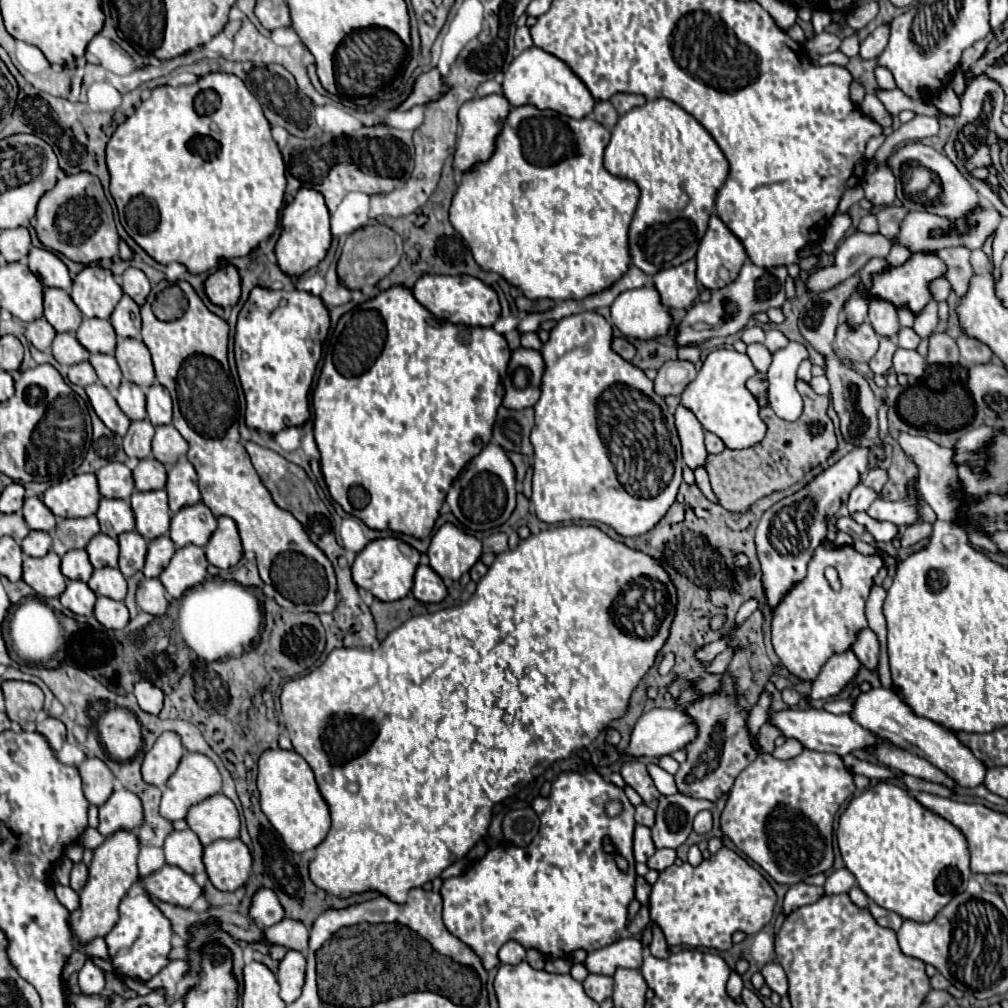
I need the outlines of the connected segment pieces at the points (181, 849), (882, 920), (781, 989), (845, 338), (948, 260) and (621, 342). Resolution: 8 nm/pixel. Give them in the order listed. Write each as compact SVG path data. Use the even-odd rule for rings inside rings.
M190 829L184 831L172 831L164 841L164 855L168 865L180 867L188 875L204 873L204 861L202 861L202 843L198 835Z
M874 901L870 903L870 907L868 907L868 909L870 909L872 917L878 921L878 925L888 927L888 929L892 929L892 931L898 931L898 929L900 929L900 925L902 925L902 917L900 917L898 913L888 911L888 909L880 907L880 905L876 905Z
M768 963L764 969L762 969L762 975L766 979L766 985L776 991L778 995L786 995L788 993L788 979L786 979L786 973L784 969L780 967L780 963Z
M840 321L836 329L836 347L848 361L868 363L870 357L878 351L878 335L868 321L858 327L850 327L850 323Z
M948 247L942 251L934 251L934 255L940 257L946 265L944 279L948 279L956 295L962 297L968 291L970 277L974 275L974 269L970 265L970 251L966 247Z
M624 337L612 339L612 351L616 351L616 353L618 353L622 359L626 359L626 361L630 361L630 359L634 357L634 353L636 353L634 345L632 345L630 341L626 341Z

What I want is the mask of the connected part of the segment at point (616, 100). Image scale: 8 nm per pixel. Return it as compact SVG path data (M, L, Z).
M616 93L610 97L610 103L614 105L614 109L618 111L618 115L624 115L628 113L630 109L638 107L638 105L644 105L646 99L642 95L630 95L630 93Z

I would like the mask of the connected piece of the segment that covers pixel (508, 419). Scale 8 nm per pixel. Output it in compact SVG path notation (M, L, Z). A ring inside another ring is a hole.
M498 409L498 417L494 423L494 441L504 451L518 451L524 455L532 455L532 443L530 443L530 431L534 427L534 409Z

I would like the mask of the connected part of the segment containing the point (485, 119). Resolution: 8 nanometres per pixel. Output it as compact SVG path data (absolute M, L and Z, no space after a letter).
M492 93L486 97L474 97L460 107L458 119L462 125L462 133L458 137L456 153L454 153L454 165L460 171L468 171L476 161L486 161L492 155L494 139L496 139L500 125L502 125L500 121L506 119L508 113L510 113L510 103L502 93Z

